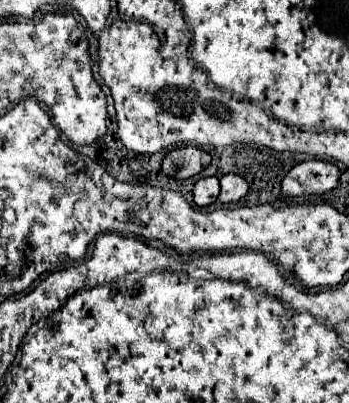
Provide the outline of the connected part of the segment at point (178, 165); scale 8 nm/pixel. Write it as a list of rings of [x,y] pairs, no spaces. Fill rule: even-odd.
[[[179,147],[165,155],[163,173],[175,179],[189,179],[199,175],[211,163],[211,155],[197,147]]]

